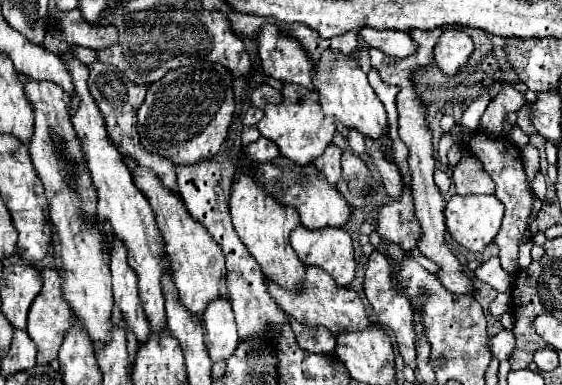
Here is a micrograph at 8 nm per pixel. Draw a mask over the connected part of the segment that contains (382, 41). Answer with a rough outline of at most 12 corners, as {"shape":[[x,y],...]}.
{"shape":[[359,29],[359,37],[385,55],[407,57],[417,45],[409,33]]}

